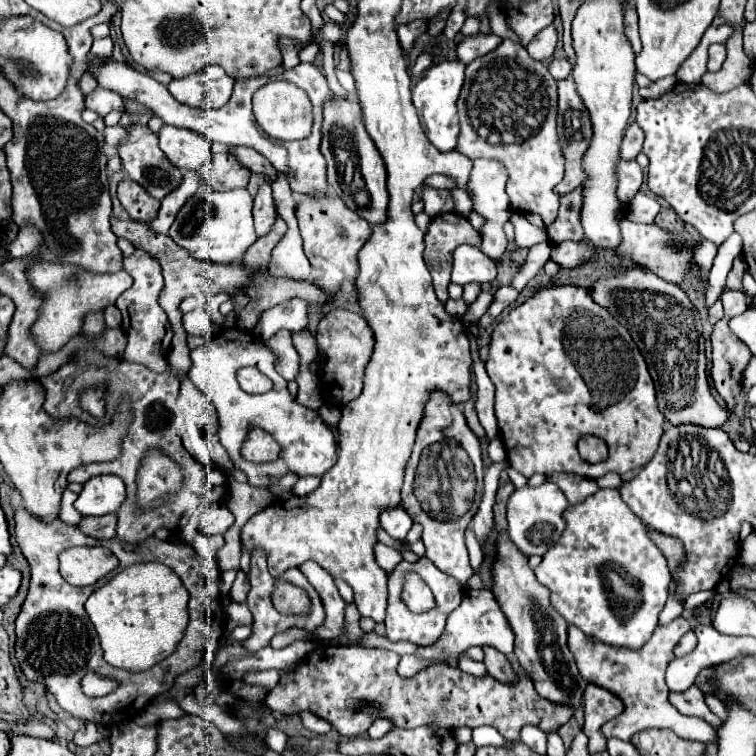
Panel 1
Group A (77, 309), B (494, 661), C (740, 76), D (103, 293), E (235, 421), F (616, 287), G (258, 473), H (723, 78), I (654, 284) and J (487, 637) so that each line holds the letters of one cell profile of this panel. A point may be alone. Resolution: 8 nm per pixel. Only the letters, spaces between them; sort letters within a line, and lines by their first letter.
A D
B
C H
E G
F I
J

